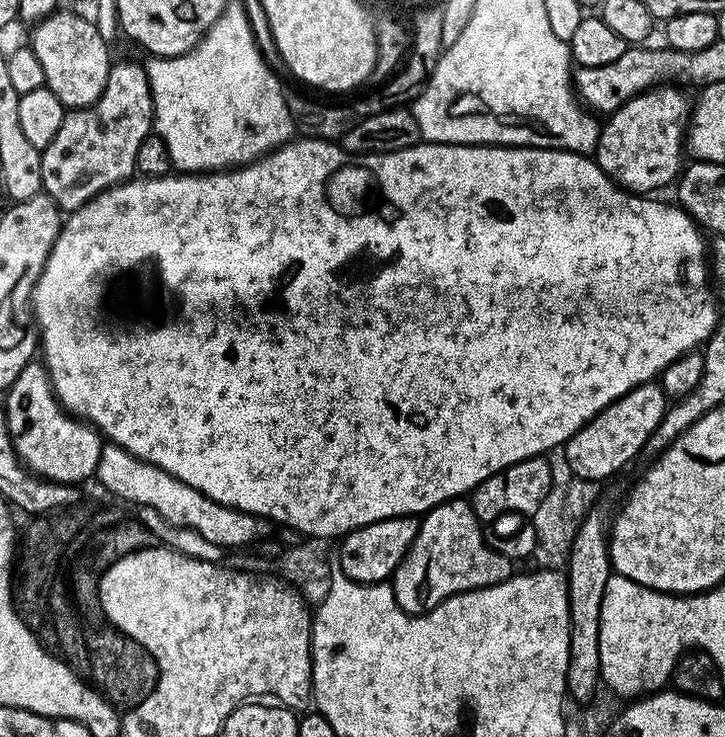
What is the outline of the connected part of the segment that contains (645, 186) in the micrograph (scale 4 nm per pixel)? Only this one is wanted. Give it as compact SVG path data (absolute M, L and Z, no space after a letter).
M657 86L630 98L605 119L608 121L603 121L594 159L619 187L633 194L652 194L655 188L671 185L679 177L680 147L686 144L686 121L690 116L690 104L680 92L672 86Z

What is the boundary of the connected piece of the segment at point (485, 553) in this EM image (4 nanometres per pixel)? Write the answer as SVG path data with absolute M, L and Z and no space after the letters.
M467 499L447 500L434 506L429 512L420 516L420 529L410 546L410 550L402 558L390 577L392 593L398 606L412 616L420 616L424 612L434 610L446 598L457 596L459 592L469 592L475 588L494 586L514 575L513 561L497 552L491 543L484 541L482 522L474 514L471 503Z

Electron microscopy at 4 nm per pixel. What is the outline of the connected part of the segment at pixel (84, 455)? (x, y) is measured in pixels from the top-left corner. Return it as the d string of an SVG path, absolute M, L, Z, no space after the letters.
M43 363L27 364L20 372L20 377L6 389L5 396L8 397L4 400L2 415L8 423L8 433L12 439L12 445L17 456L20 457L21 464L32 475L40 477L41 480L52 480L55 484L71 484L73 486L80 486L83 480L89 479L91 481L95 477L102 447L101 433L95 427L73 418L65 411L57 393L54 391L54 385Z

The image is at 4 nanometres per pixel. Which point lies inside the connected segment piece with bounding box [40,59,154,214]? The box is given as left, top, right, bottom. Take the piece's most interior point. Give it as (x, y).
(89, 154)

